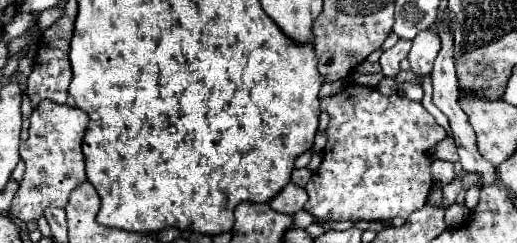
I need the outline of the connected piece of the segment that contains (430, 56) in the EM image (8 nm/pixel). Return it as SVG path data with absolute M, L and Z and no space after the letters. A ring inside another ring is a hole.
M423 31L419 33L419 37L413 39L413 47L409 51L409 65L411 65L411 71L417 75L417 79L421 81L423 77L431 75L431 69L433 69L433 61L437 57L441 49L441 41L439 41L439 35L433 33L433 31Z

